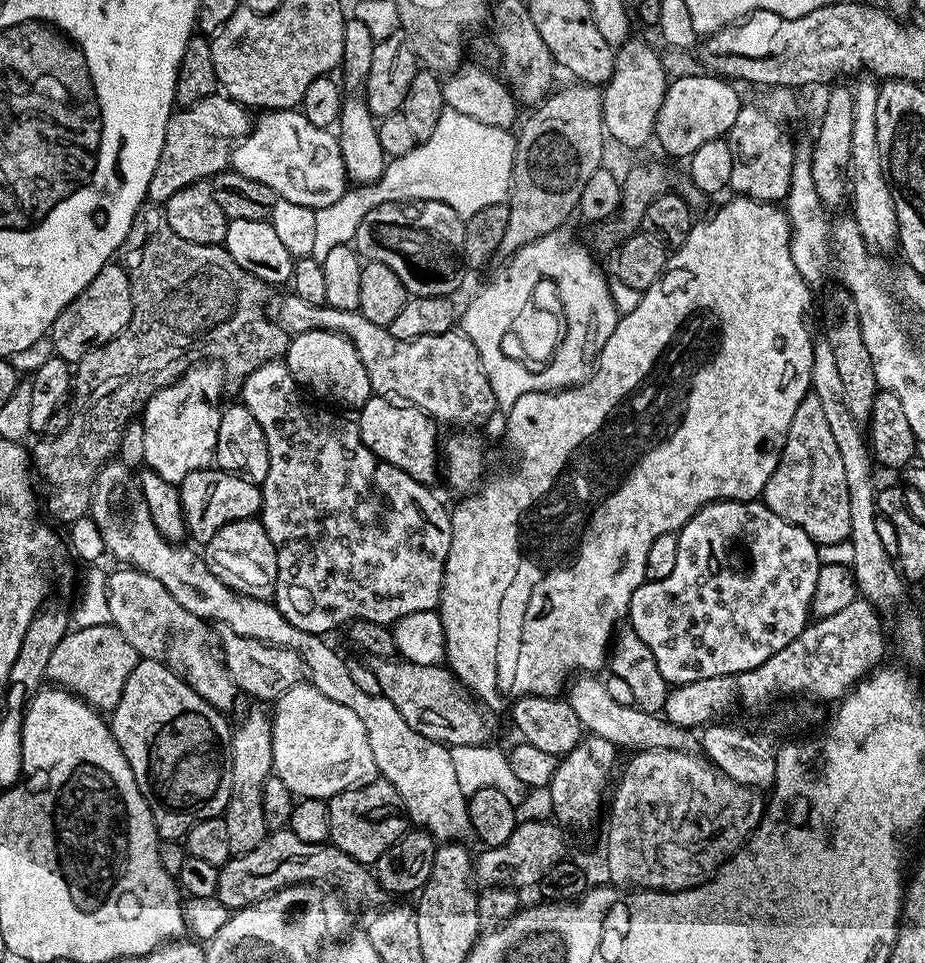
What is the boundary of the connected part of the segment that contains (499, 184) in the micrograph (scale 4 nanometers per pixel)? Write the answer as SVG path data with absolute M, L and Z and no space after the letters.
M445 107L442 118L438 118L438 126L434 126L434 134L430 134L428 140L417 143L410 154L391 157L385 163L384 173L373 184L349 187L338 202L316 209L316 236L311 257L322 262L334 246L352 244L358 226L362 226L362 218L366 218L370 210L389 202L442 202L464 220L486 206L505 203L511 195L515 153L516 136L509 129L484 124Z

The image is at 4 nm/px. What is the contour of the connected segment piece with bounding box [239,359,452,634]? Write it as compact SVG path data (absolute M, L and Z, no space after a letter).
M283 359L271 360L258 366L251 374L244 377L239 399L258 418L258 426L266 434L266 446L270 458L270 470L266 470L266 478L262 485L262 499L258 519L264 525L266 534L270 534L270 542L274 542L274 550L278 554L278 578L274 603L277 610L298 630L329 634L335 628L343 629L354 620L378 622L395 625L397 620L407 616L418 616L421 612L431 612L439 605L440 591L444 581L444 563L450 554L452 541L452 517L449 509L432 493L433 489L426 484L418 483L410 474L398 470L371 452L362 442L359 423L355 419L347 420L344 416L335 416L332 412L323 412L312 404L300 404L302 389L290 374L287 363Z

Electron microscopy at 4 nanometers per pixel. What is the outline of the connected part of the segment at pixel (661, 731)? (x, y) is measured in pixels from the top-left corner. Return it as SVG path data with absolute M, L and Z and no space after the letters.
M577 675L567 685L566 699L570 706L574 706L574 714L578 714L578 722L582 722L585 733L606 738L606 742L618 750L629 748L632 754L650 750L691 752L697 747L695 731L674 726L659 715L643 712L635 706L622 706L622 702L614 702L610 690L606 690L604 680L599 675Z

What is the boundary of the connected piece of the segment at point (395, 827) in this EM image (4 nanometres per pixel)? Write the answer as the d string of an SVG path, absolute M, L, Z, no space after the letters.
M382 778L339 792L327 801L327 806L331 843L365 866L375 865L376 859L386 854L386 850L390 850L390 846L394 846L394 842L398 842L410 828L402 798L398 798L394 786Z

